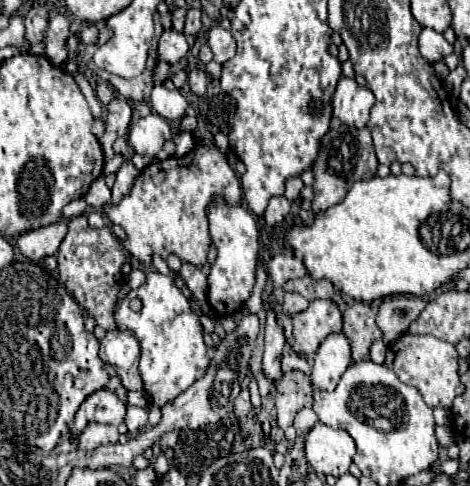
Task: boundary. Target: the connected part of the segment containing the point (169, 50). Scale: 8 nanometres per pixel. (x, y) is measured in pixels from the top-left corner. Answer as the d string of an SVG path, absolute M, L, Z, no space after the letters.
M165 30L159 38L159 60L165 60L169 66L175 66L181 58L185 58L189 52L187 40L183 34L175 32L175 30Z

